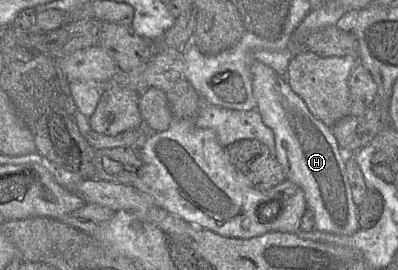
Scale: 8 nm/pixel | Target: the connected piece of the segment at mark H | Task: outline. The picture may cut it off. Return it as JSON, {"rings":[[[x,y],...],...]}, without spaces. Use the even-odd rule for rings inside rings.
{"rings":[[[255,60],[251,65],[252,92],[256,110],[275,138],[276,158],[287,180],[298,185],[305,194],[307,208],[314,214],[315,229],[350,236],[360,229],[357,205],[348,182],[345,153],[339,147],[330,127],[315,118],[305,102],[295,94],[285,77]]]}

